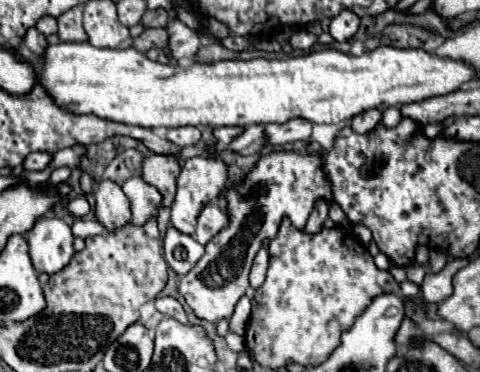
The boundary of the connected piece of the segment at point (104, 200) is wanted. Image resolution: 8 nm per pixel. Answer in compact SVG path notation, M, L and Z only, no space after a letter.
M111 180L99 182L99 188L95 192L95 202L97 202L95 216L109 232L123 228L131 220L129 200L119 184Z

